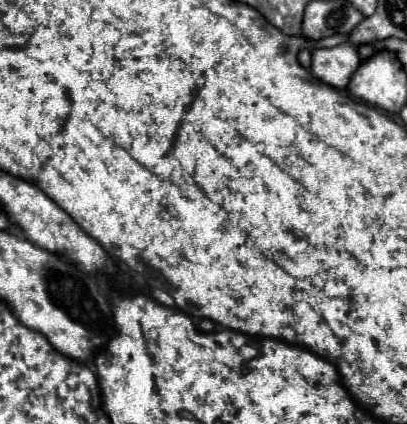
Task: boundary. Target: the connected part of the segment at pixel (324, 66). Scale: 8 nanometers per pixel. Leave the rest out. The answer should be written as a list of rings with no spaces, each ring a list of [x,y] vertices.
[[[341,43],[335,47],[317,47],[311,49],[311,73],[325,85],[333,85],[335,89],[345,89],[351,75],[359,67],[361,59],[357,47],[351,43]]]

